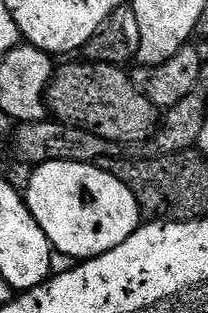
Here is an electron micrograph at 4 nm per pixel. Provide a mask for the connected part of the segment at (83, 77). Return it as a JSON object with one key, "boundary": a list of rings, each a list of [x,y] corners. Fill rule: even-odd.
{"boundary":[[[63,65],[54,70],[47,86],[45,100],[48,110],[65,125],[80,125],[101,139],[120,146],[131,145],[152,136],[157,129],[157,110],[141,91],[135,89],[130,76],[117,65]]]}

